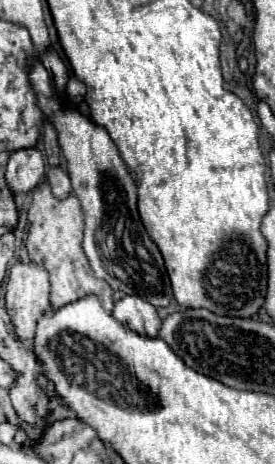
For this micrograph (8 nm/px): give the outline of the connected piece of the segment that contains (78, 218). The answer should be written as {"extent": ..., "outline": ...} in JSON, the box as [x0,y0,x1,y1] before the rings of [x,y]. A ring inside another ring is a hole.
{"extent":[26,181,114,313],"outline":[[[44,181],[34,189],[32,207],[28,209],[28,239],[26,249],[34,263],[40,263],[50,273],[50,301],[52,307],[62,307],[66,303],[72,303],[80,297],[86,297],[90,293],[98,295],[104,309],[110,313],[114,299],[112,299],[112,287],[94,277],[94,271],[90,271],[90,263],[82,251],[82,229],[84,229],[84,215],[80,211],[80,201],[74,195],[68,195],[66,199],[58,199],[52,195],[50,185]]]}

